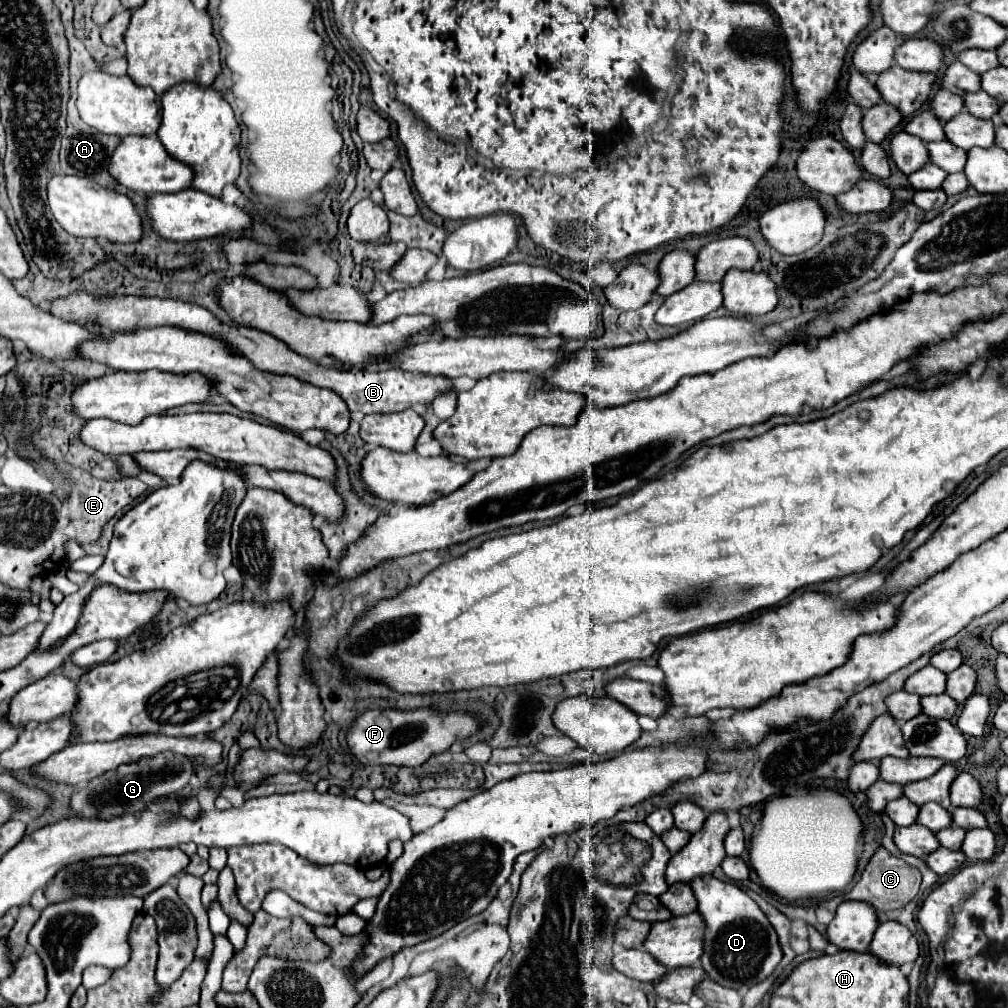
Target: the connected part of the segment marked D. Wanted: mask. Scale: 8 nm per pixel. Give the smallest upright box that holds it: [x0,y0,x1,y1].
[690,875,782,991]

